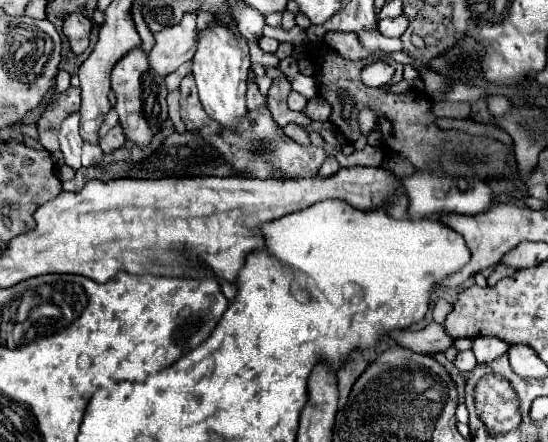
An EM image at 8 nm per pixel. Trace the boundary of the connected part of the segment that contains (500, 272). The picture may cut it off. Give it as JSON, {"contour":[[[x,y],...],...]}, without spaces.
{"contour":[[[498,265],[496,269],[494,269],[494,273],[488,277],[488,285],[496,285],[500,279],[504,279],[504,277],[512,277],[514,275],[514,269],[512,267],[506,267],[506,265]]]}

